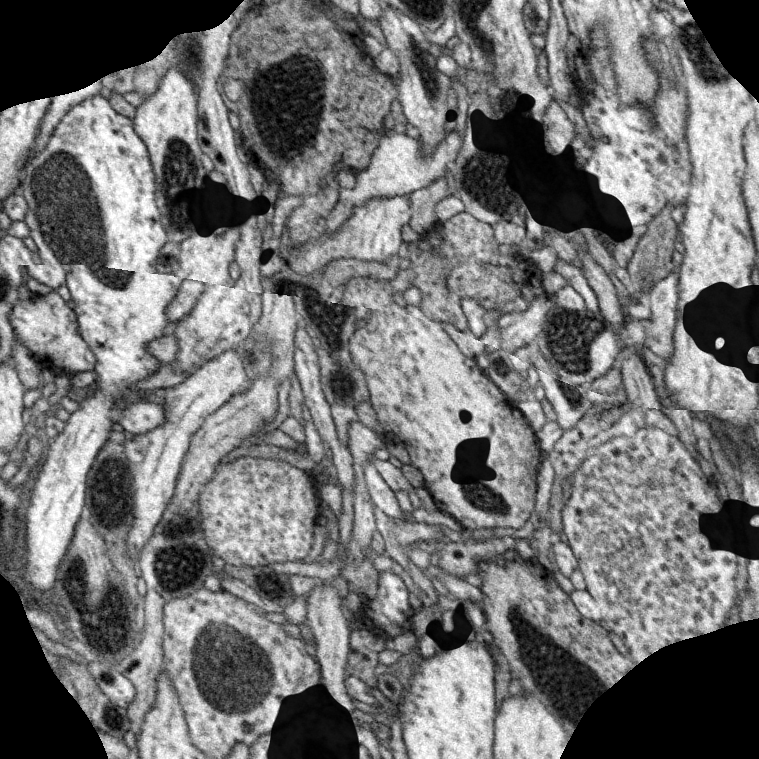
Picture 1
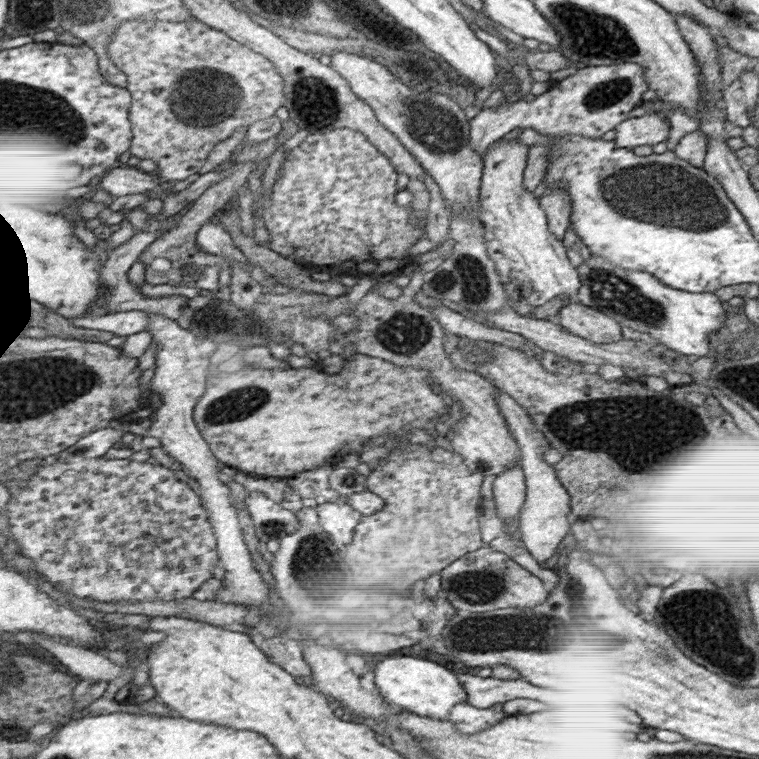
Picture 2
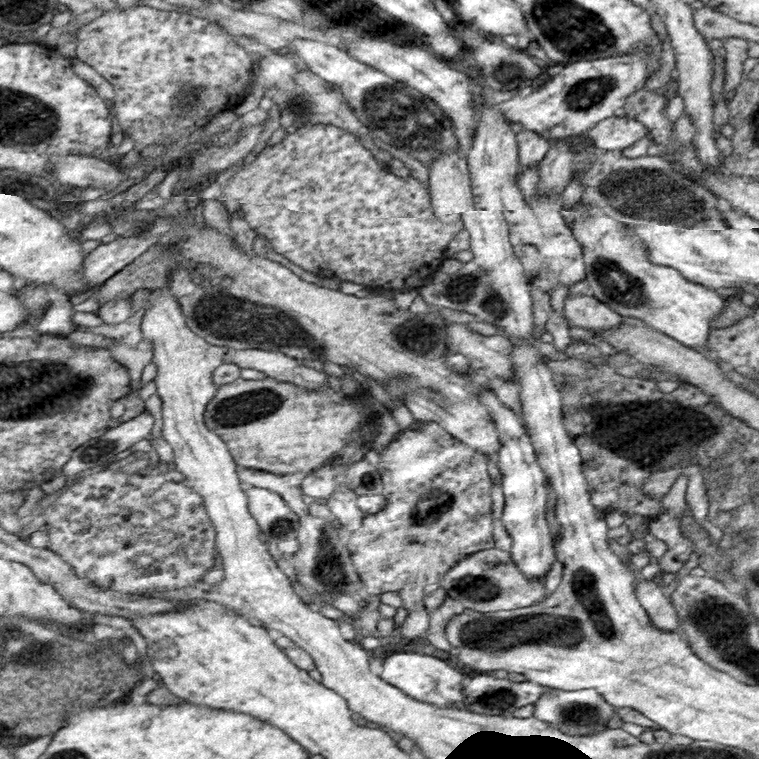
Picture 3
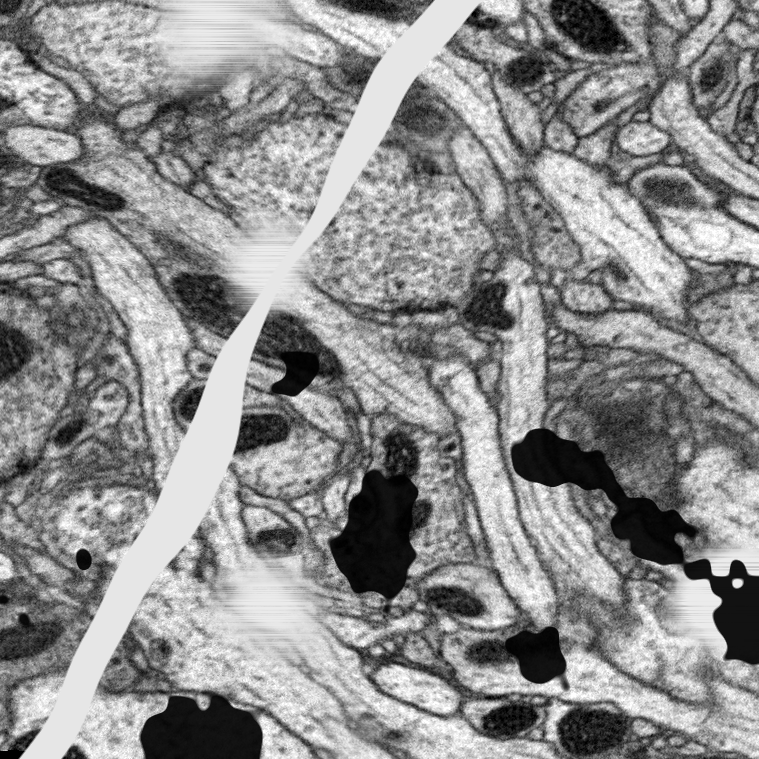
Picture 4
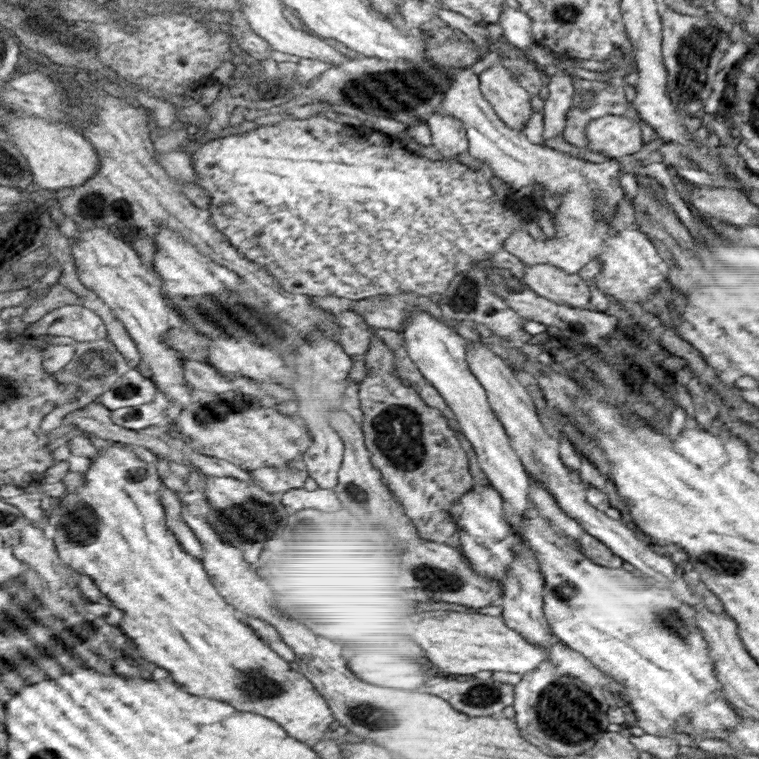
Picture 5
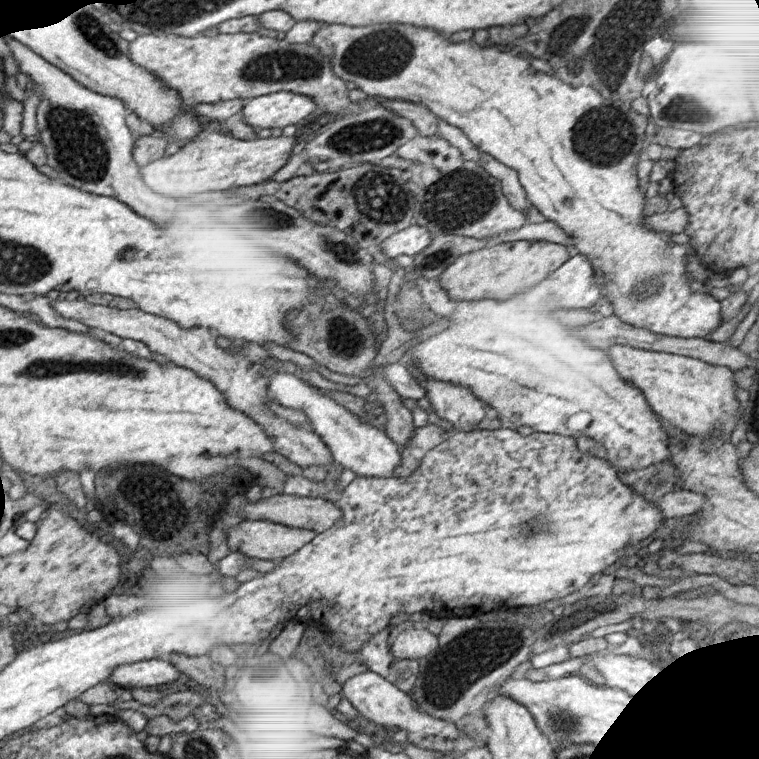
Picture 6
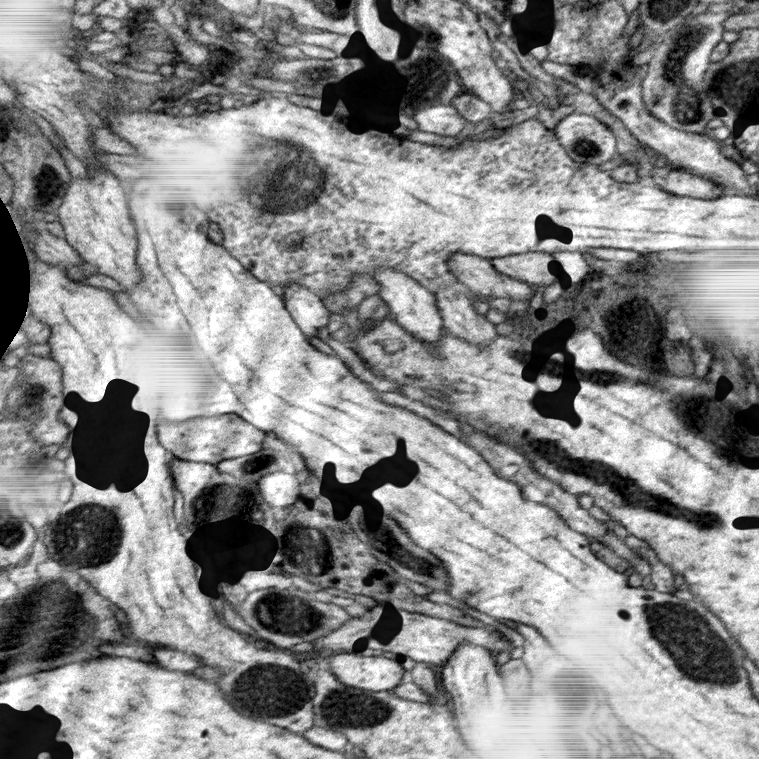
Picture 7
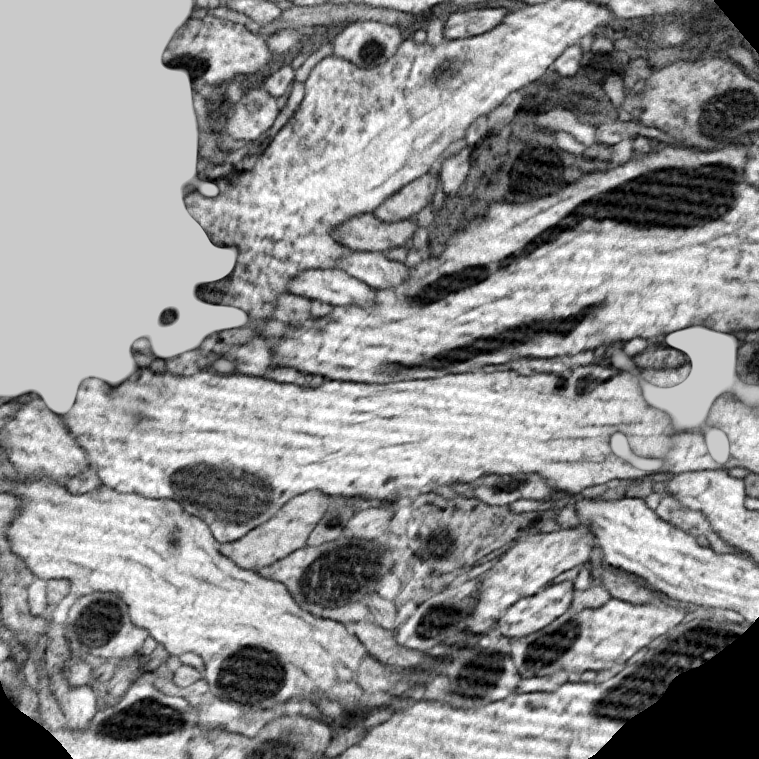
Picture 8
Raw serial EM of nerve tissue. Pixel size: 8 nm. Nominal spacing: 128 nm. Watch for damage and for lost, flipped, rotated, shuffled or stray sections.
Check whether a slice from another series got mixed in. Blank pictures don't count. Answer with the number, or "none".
none

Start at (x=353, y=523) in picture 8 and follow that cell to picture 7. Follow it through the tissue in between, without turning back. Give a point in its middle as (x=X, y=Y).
(x=280, y=489)

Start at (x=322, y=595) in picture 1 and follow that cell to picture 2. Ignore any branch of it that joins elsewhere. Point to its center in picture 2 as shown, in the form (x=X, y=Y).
(x=121, y=182)

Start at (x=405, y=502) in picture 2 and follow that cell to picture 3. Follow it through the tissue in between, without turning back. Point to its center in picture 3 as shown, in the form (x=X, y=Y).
(x=439, y=508)

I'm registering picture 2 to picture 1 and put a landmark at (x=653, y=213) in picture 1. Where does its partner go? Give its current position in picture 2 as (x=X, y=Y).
(x=386, y=711)

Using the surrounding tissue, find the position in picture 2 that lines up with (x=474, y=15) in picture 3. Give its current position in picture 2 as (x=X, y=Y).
(x=488, y=16)

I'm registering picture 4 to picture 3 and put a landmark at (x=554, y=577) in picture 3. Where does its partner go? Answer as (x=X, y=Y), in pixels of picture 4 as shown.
(x=548, y=589)

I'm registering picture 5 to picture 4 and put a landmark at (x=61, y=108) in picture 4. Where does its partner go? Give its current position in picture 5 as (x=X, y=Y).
(x=96, y=119)

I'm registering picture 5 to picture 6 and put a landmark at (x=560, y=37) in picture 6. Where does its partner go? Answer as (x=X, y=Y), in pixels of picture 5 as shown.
(x=84, y=629)

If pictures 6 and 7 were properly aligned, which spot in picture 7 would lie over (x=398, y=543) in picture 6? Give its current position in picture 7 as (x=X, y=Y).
(x=418, y=226)

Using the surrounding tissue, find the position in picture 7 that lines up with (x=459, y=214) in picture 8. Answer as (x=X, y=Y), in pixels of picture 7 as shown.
(x=554, y=303)

